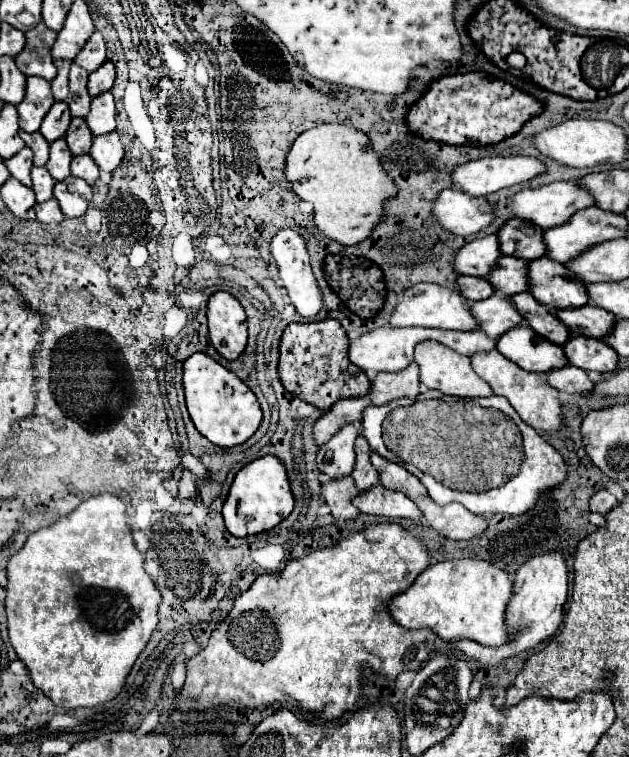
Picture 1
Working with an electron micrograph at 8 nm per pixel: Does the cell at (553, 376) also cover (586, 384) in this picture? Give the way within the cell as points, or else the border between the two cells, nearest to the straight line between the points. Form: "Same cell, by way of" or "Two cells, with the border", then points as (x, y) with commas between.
Same cell, by way of (581, 381)

